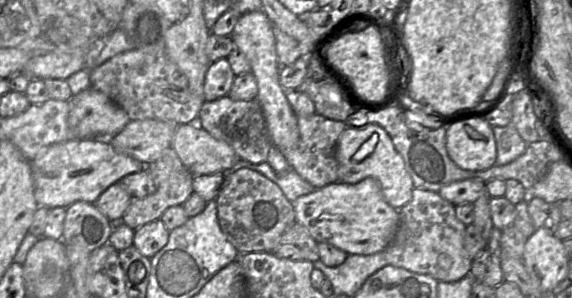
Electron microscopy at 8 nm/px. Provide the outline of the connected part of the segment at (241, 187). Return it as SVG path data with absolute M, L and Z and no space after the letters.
M248 168L227 173L225 187L215 199L220 228L239 254L272 252L279 237L296 222L292 202L279 186Z

